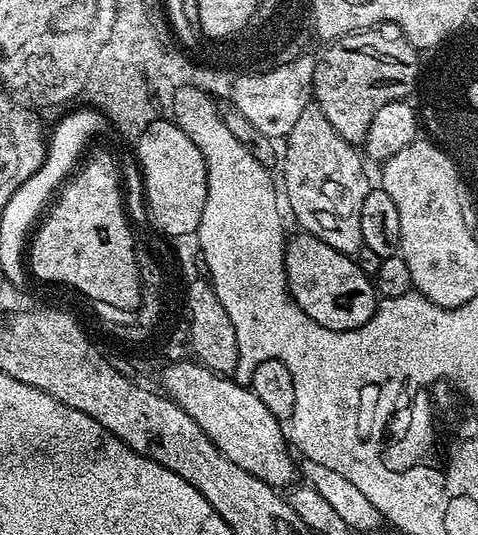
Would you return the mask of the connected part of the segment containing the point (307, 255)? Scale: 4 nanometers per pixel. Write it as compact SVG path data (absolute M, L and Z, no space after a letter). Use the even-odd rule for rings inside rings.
M301 231L287 241L284 249L284 273L288 279L288 293L303 312L326 330L349 332L366 322L376 313L378 293L376 285L358 267L347 252L326 246L309 232Z

